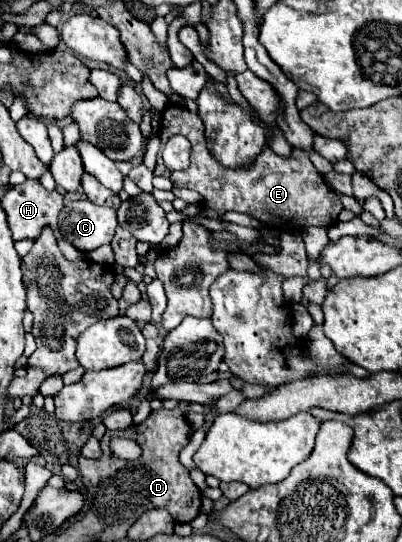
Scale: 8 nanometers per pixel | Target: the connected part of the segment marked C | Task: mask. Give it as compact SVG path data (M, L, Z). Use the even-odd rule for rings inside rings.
M72 200L60 212L60 232L80 252L92 252L102 244L110 244L118 226L112 208L96 206L90 200Z

